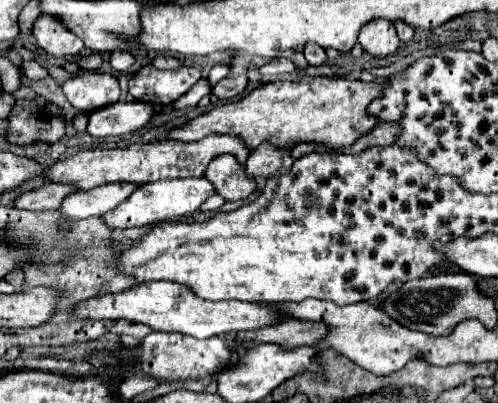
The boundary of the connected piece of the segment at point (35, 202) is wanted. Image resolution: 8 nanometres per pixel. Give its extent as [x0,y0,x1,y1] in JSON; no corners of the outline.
[16,184,78,212]

